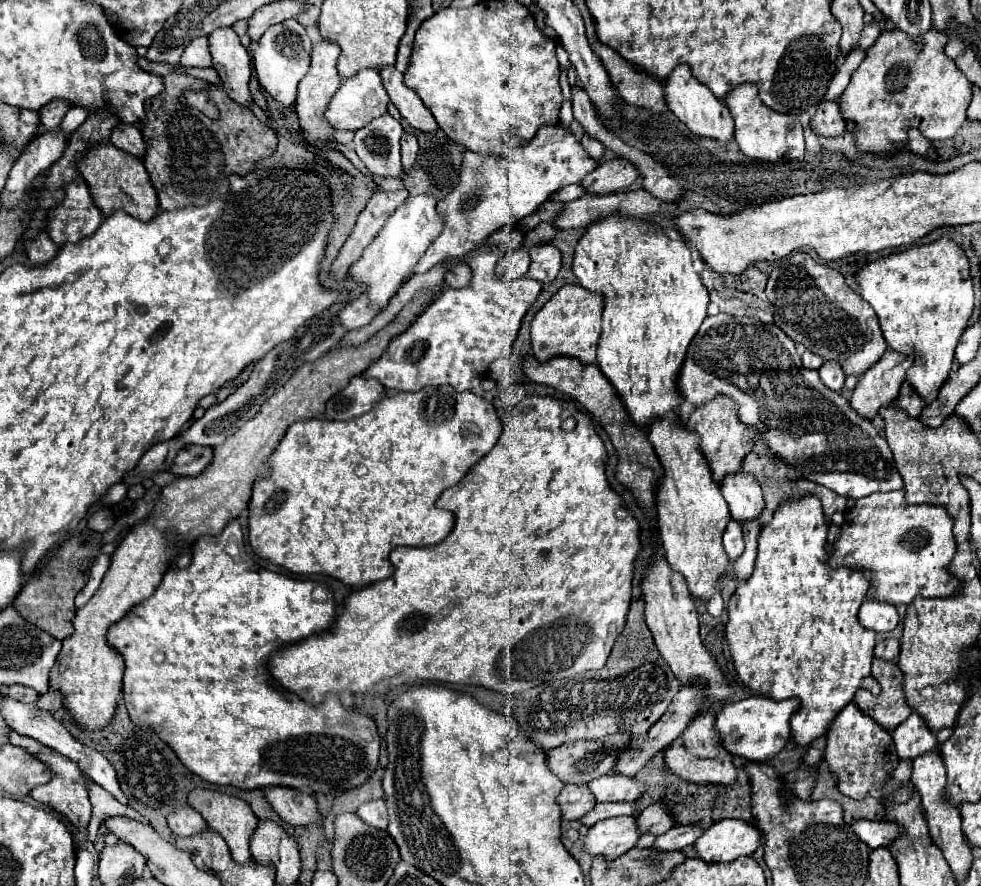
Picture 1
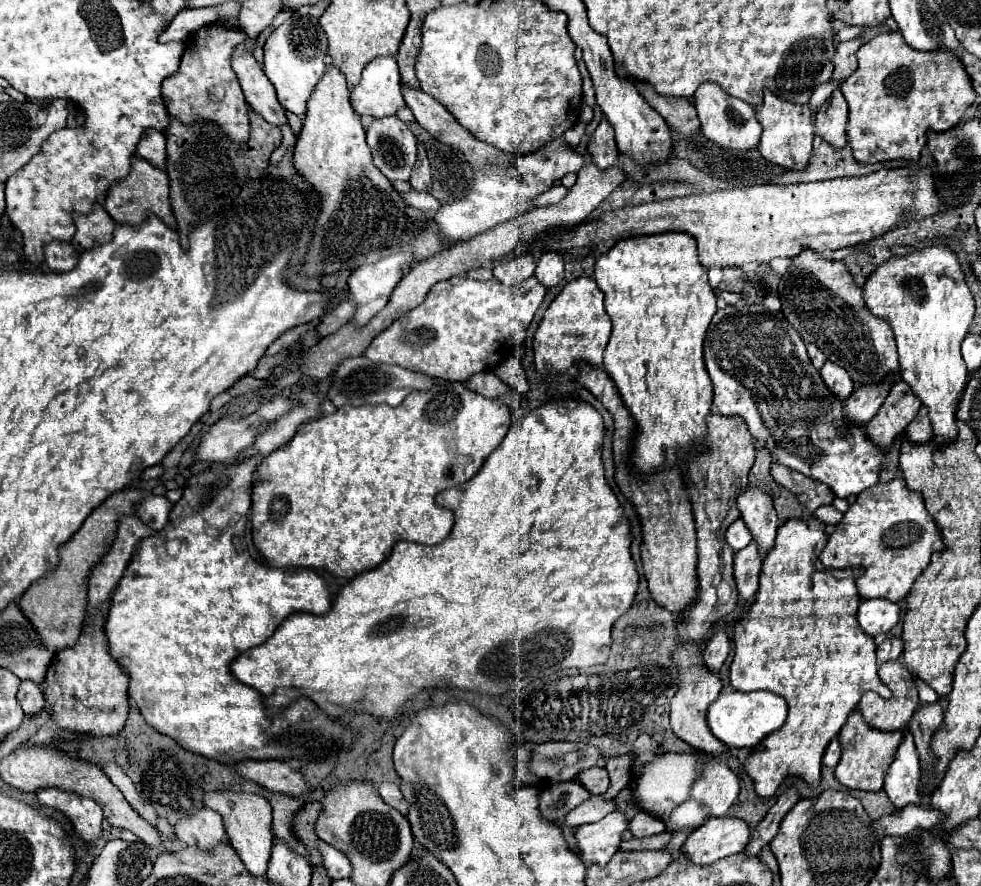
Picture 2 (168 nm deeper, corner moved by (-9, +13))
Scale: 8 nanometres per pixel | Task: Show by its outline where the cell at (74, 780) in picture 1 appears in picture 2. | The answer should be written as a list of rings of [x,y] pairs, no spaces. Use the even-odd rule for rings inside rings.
[[[39,789],[37,799],[41,805],[63,811],[83,841],[97,841],[101,837],[103,809],[95,801],[77,793],[63,793],[61,789]]]

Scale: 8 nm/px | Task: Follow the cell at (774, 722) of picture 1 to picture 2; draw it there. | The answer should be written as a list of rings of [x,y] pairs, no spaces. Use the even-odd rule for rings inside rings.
[[[725,689],[719,699],[707,711],[707,723],[711,733],[729,747],[757,747],[767,735],[781,729],[787,719],[787,703],[783,697],[769,691],[739,693]]]

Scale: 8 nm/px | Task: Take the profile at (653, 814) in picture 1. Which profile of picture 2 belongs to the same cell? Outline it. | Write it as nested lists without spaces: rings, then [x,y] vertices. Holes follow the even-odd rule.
[[[639,811],[631,823],[629,823],[629,829],[635,837],[649,837],[649,835],[655,835],[655,833],[663,833],[665,831],[665,823],[663,819],[659,817],[651,817],[643,811]]]

